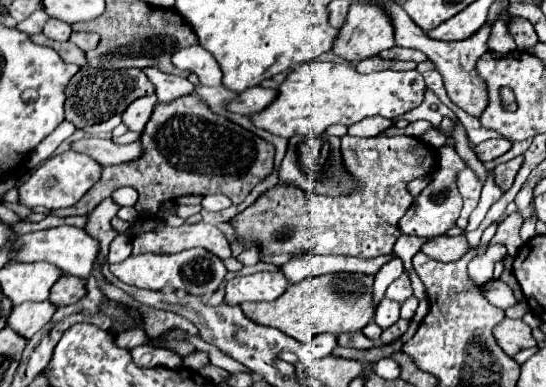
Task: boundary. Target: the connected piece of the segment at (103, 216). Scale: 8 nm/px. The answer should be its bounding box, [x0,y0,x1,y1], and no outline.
[87,198,119,268]

